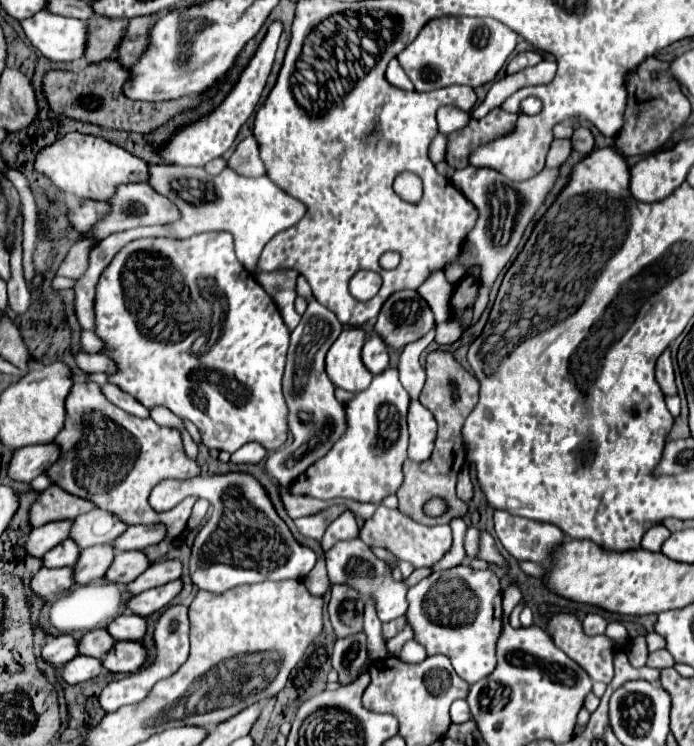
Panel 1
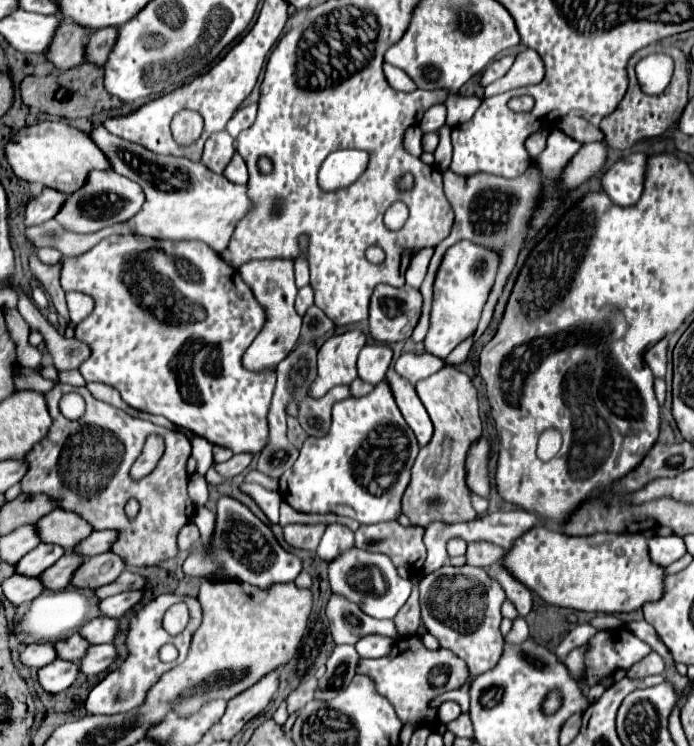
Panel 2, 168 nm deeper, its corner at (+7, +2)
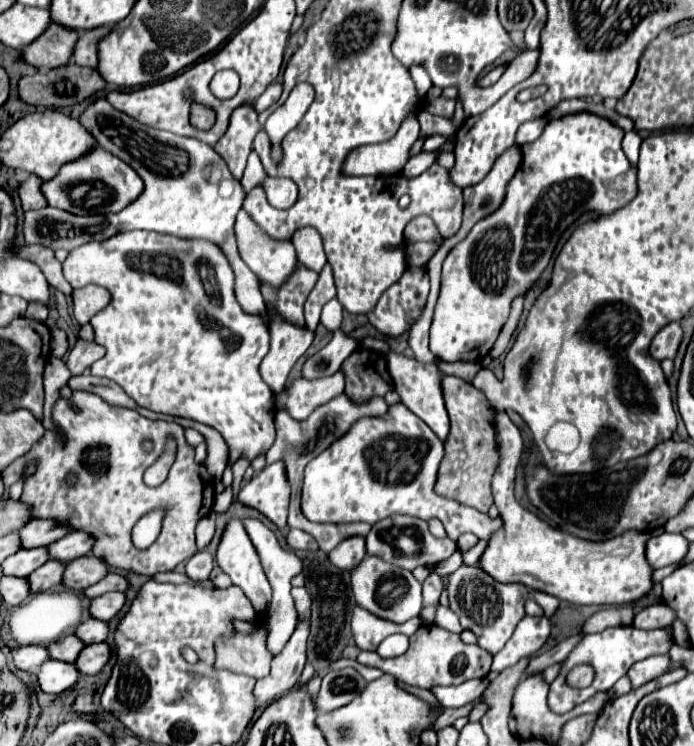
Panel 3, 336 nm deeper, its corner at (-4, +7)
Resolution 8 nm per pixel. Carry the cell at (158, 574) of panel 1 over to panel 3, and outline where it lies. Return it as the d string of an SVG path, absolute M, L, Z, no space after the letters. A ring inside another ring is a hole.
M108 573L102 581L98 581L96 585L88 587L84 593L94 599L94 597L100 597L104 593L110 593L110 591L126 591L128 589L128 579L118 575L118 573Z

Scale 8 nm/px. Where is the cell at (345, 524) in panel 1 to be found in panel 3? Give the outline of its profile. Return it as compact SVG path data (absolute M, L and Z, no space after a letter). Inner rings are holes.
M354 535L344 539L342 543L338 543L332 551L330 551L330 561L340 567L350 571L352 567L356 567L364 557L366 557L366 545L364 545L364 537Z

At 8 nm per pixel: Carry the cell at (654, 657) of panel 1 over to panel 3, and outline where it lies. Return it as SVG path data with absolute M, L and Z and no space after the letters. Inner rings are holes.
M654 655L654 657L648 657L644 661L634 663L628 671L632 687L640 687L640 685L664 675L668 671L670 663L672 663L670 655Z

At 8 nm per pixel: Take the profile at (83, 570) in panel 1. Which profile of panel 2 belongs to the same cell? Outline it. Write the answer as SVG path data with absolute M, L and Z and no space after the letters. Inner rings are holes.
M65 552L59 562L55 562L53 566L49 566L41 576L41 584L47 588L47 590L63 590L69 586L69 580L73 576L73 572L77 570L77 566L81 566L83 558L73 554L73 552Z

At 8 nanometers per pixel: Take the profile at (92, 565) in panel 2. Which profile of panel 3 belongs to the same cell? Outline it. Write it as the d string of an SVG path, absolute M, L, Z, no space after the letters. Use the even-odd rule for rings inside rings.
M86 555L86 557L74 559L68 563L62 583L68 589L82 591L82 589L88 589L90 585L94 585L96 581L102 581L106 573L108 573L108 565L104 563L104 559Z

